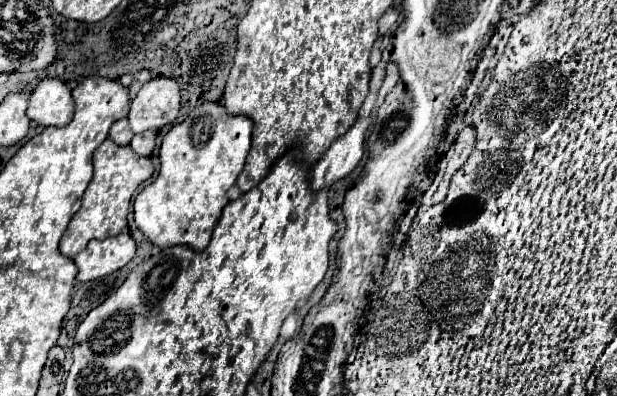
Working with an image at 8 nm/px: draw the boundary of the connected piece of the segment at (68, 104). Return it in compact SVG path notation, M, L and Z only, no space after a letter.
M58 78L42 80L30 100L28 100L28 118L40 126L64 126L74 116L74 98L70 88Z

